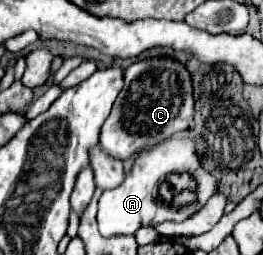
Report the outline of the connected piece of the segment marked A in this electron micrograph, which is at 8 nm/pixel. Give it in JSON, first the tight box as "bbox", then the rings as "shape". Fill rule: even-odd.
{"bbox":[97,138,217,238],"shape":[[[169,138],[163,144],[157,144],[155,148],[139,152],[133,164],[133,170],[127,174],[125,182],[119,188],[101,194],[99,212],[97,212],[99,232],[101,236],[109,238],[109,236],[119,236],[119,234],[135,234],[141,226],[157,224],[163,220],[175,220],[175,222],[185,220],[193,216],[193,212],[197,212],[207,202],[209,196],[215,194],[215,186],[217,186],[217,180],[201,168],[199,158],[195,156],[193,142],[181,140],[181,138]],[[183,172],[187,172],[191,180],[195,182],[195,190],[193,190],[195,200],[183,206],[173,206],[171,200],[165,200],[159,194],[159,188],[167,182],[171,174],[183,174]]]}

